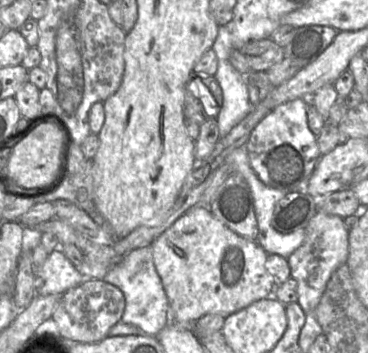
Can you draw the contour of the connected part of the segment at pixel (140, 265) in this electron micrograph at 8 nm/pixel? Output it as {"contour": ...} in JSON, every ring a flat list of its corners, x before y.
{"contour":[[151,246,135,249,124,257,104,277,103,281,119,288,125,297,125,309,121,321,115,324,108,336,145,334,156,336,171,323,171,312,168,298,158,275]]}

